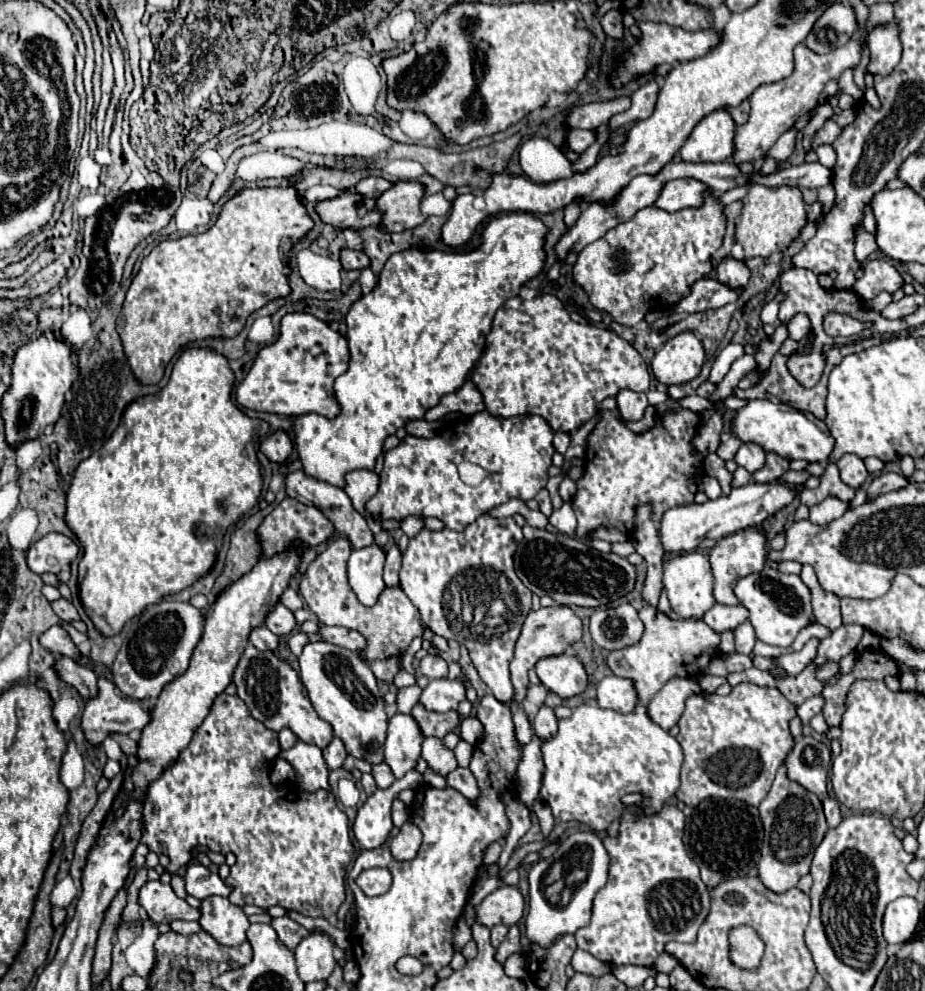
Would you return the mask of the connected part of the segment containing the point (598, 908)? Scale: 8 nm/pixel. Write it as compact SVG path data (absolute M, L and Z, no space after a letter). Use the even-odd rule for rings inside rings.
M666 805L666 809L662 809L662 813L658 813L658 817L646 817L646 821L642 821L642 825L630 825L630 821L634 821L632 817L626 817L626 821L620 823L620 837L604 837L604 847L610 855L610 869L608 869L608 883L604 885L604 889L600 889L594 897L594 907L592 907L592 919L586 927L576 931L576 941L578 947L588 951L590 955L594 955L596 959L608 963L608 965L642 965L642 967L652 967L658 959L658 955L664 951L664 945L668 941L680 941L680 943L694 943L696 941L696 933L698 927L702 925L702 921L706 919L708 911L710 911L710 897L708 897L708 887L702 883L700 879L700 869L698 865L686 855L684 843L682 843L682 835L684 835L684 813L676 807L676 805Z

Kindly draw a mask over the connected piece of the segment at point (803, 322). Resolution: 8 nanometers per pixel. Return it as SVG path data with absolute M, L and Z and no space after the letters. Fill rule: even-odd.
M798 313L798 317L794 317L794 321L790 321L788 325L788 335L794 341L800 341L802 337L806 337L808 331L810 331L810 319L804 313Z

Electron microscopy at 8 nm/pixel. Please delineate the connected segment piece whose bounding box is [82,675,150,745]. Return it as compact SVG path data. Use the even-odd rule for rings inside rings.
M106 675L98 677L98 697L86 701L86 707L82 713L82 729L86 733L86 739L92 745L100 745L110 733L142 731L148 723L150 723L150 709L144 709L140 703L118 695L114 683Z

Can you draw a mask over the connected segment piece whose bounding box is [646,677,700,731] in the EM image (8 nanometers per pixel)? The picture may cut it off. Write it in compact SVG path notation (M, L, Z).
M672 677L648 703L646 711L648 717L660 725L662 729L670 731L684 713L686 697L700 693L700 685L696 681L684 677Z

